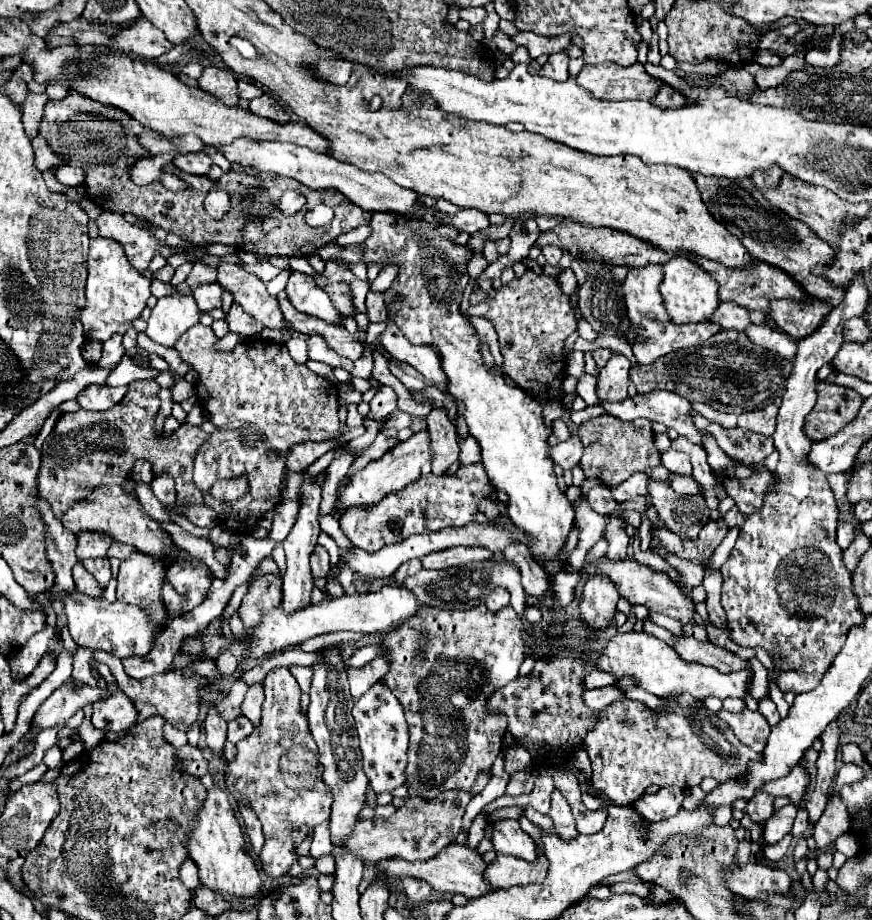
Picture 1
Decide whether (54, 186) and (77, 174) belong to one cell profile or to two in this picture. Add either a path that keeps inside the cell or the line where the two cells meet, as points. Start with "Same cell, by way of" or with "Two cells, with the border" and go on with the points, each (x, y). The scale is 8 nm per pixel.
Two cells, with the border (49, 169), (51, 170), (51, 174), (53, 174), (53, 176), (55, 176), (55, 178), (57, 178), (57, 180), (61, 182), (61, 184), (69, 187)

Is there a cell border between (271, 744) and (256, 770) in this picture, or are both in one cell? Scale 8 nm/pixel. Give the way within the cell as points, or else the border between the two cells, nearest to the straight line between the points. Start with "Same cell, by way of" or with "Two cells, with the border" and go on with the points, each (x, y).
Same cell, by way of (263, 760)

